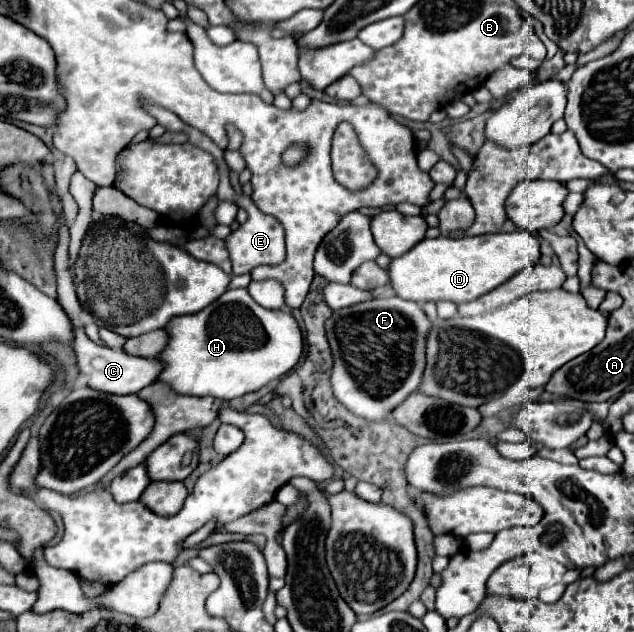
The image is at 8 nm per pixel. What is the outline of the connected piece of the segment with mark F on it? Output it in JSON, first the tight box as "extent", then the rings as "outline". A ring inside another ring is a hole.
{"extent":[326,296,432,420],"outline":[[[398,296],[374,298],[332,312],[326,334],[334,354],[334,396],[354,414],[366,420],[384,420],[422,380],[426,366],[426,332],[432,322],[420,304]]]}

